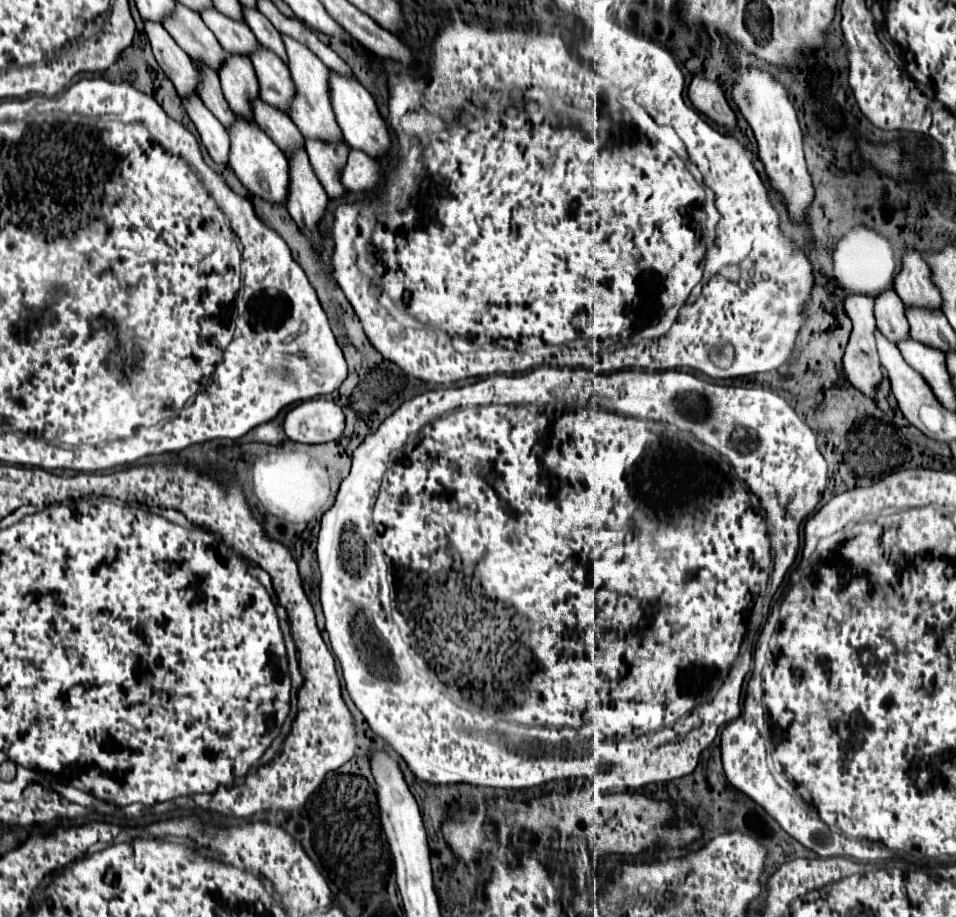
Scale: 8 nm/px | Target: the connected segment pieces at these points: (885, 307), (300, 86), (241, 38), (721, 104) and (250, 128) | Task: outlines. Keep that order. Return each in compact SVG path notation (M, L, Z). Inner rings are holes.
M883 290L881 294L875 296L875 320L877 320L877 328L891 342L897 342L897 338L905 338L905 334L909 334L903 302L895 290Z
M281 34L281 40L285 44L291 80L295 84L295 94L289 102L287 112L289 118L295 122L305 138L323 138L325 134L329 134L329 138L343 138L341 130L337 130L333 110L329 110L329 94L325 94L325 74L329 74L329 68L325 68L325 64L305 44L289 38L287 34Z
M217 8L201 10L201 18L213 30L213 34L217 36L223 50L237 50L237 54L249 56L249 46L253 46L253 42L257 42L257 38L249 30L249 26L245 26L245 22L233 20L229 16L221 14Z
M695 76L687 94L689 94L691 104L697 106L697 110L701 110L701 114L705 114L707 118L727 128L735 126L735 112L727 104L723 90L717 82L707 80L703 76Z
M237 114L235 122L227 128L227 134L231 140L229 166L235 170L245 188L269 202L285 202L285 182L289 180L289 174L285 170L285 154L279 150L279 146L255 122Z

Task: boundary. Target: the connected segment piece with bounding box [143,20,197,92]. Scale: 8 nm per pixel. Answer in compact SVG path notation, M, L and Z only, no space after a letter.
M143 20L145 34L151 42L153 54L161 70L175 84L177 92L181 90L197 90L197 70L191 58L177 46L177 42L169 36L169 32L159 22Z

